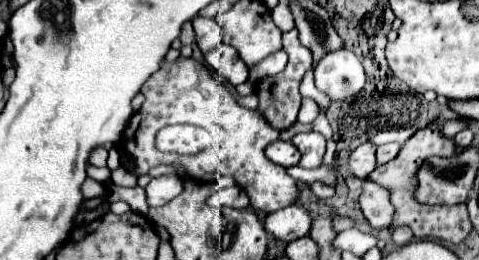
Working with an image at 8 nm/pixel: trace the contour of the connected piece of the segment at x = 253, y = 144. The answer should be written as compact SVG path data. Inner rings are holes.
M179 56L175 62L163 62L161 68L149 76L145 86L141 88L141 94L145 96L145 102L141 110L131 116L123 132L125 142L129 142L125 144L125 148L135 158L137 176L147 174L151 168L159 164L171 164L171 166L183 166L187 176L195 180L199 172L233 176L235 182L249 194L251 206L255 210L275 212L297 200L295 180L287 176L285 168L273 164L265 156L265 146L269 142L279 140L279 130L271 128L259 110L243 108L223 86L219 86L211 78L207 66L195 62L193 58L183 58L183 56ZM183 122L189 122L187 126L197 126L201 130L207 130L209 150L203 150L201 154L195 156L173 154L173 158L169 154L157 152L153 146L155 134L163 126L183 124Z

